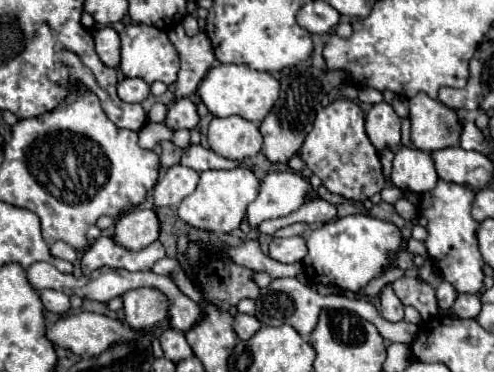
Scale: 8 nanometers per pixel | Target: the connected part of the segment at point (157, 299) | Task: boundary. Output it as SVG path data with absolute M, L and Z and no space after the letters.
M133 289L123 295L123 311L129 327L151 329L167 317L167 299L157 289Z

